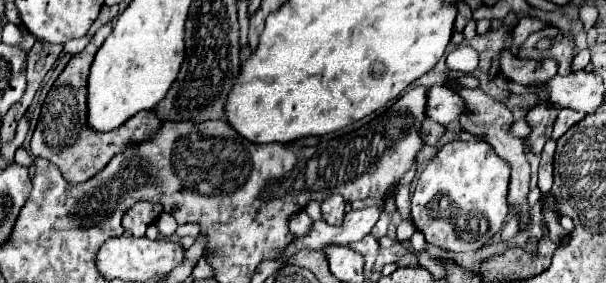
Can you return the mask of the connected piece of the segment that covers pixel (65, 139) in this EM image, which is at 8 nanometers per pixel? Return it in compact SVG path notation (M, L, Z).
M104 24L94 34L92 42L80 54L70 58L68 66L58 76L58 80L54 82L52 90L46 96L38 126L30 140L30 154L34 158L44 158L44 160L56 164L60 168L62 176L72 184L86 182L90 176L98 174L110 162L110 158L114 154L126 150L132 144L144 142L162 124L154 116L154 112L138 112L136 116L132 116L132 120L128 120L126 124L122 124L120 128L116 128L112 132L98 134L98 132L88 130L88 124L86 124L86 78L88 78L88 70L92 66L94 54L102 46L102 42L110 36L110 32L112 32L112 24Z

